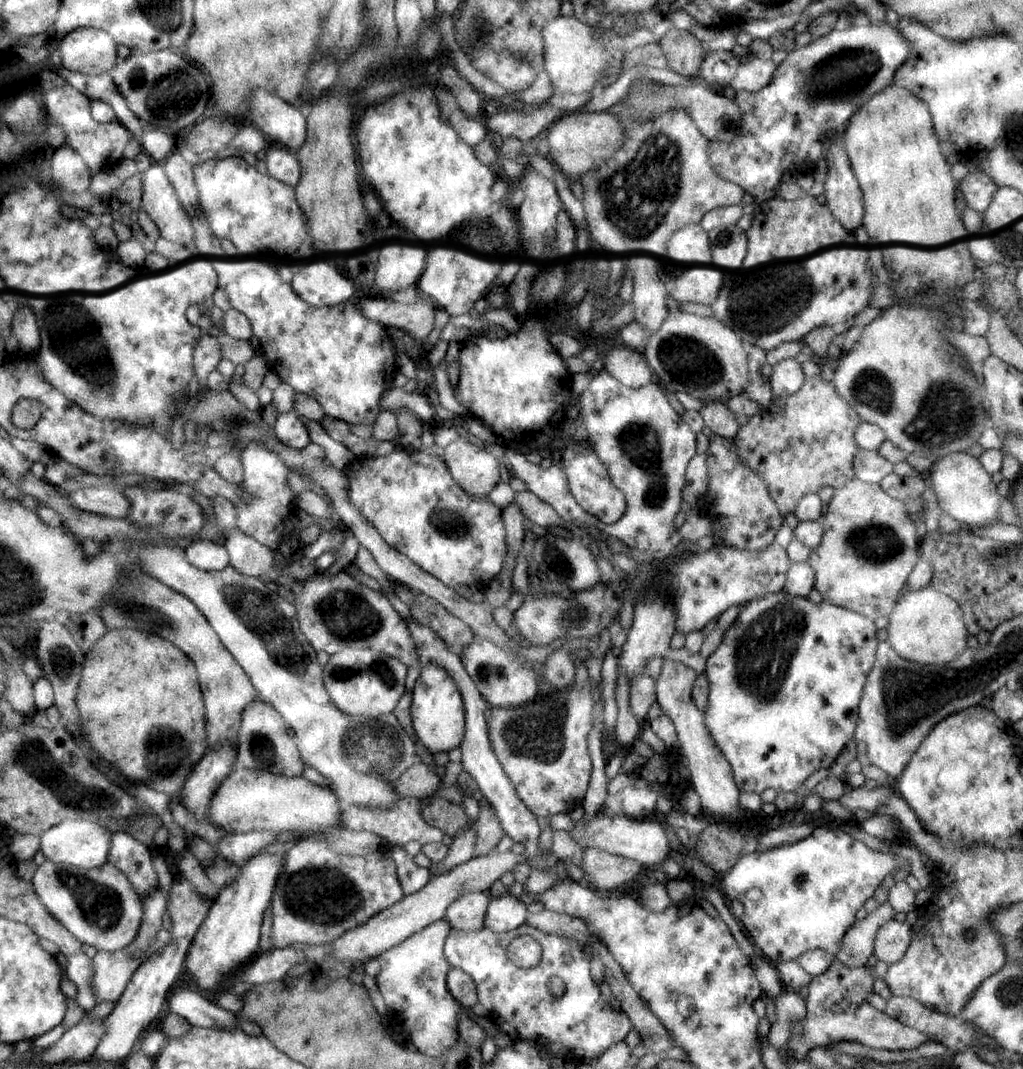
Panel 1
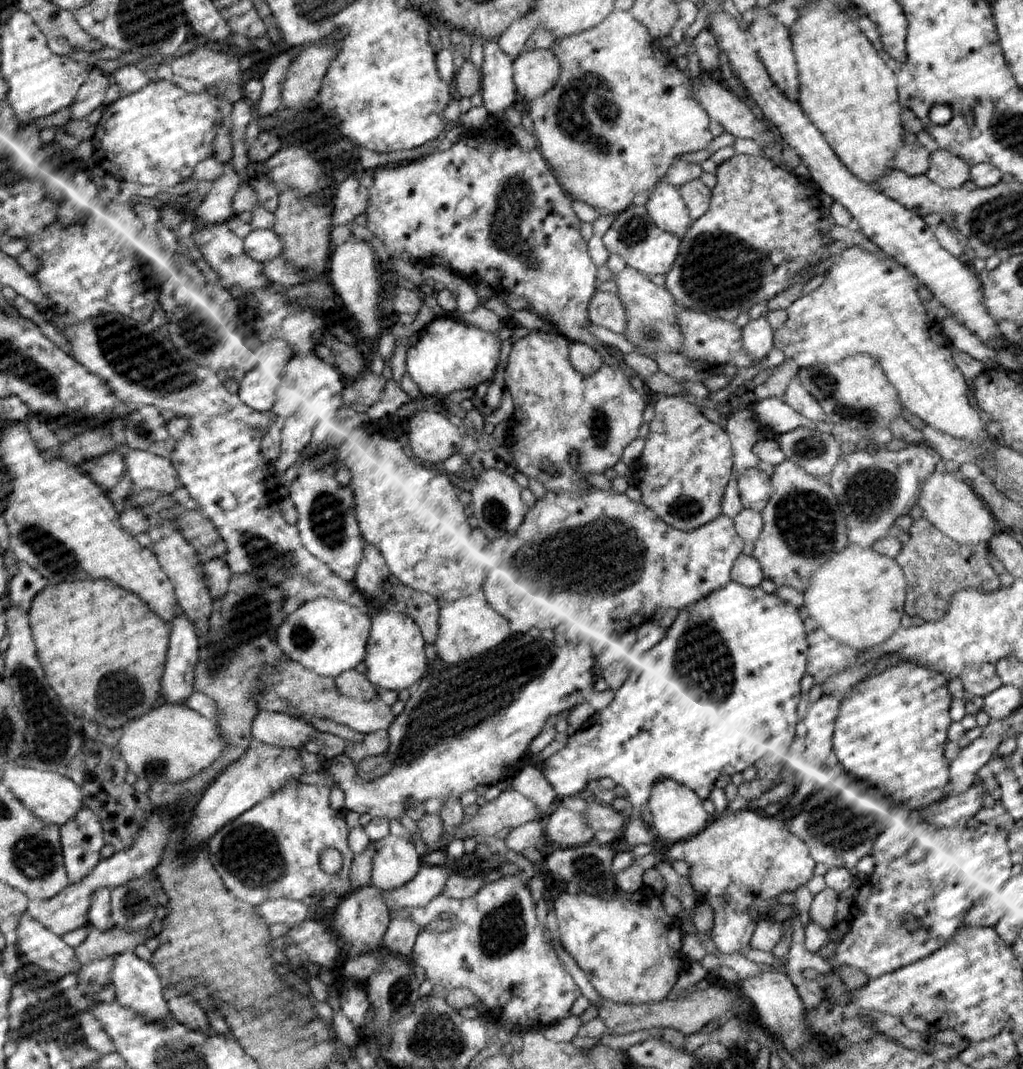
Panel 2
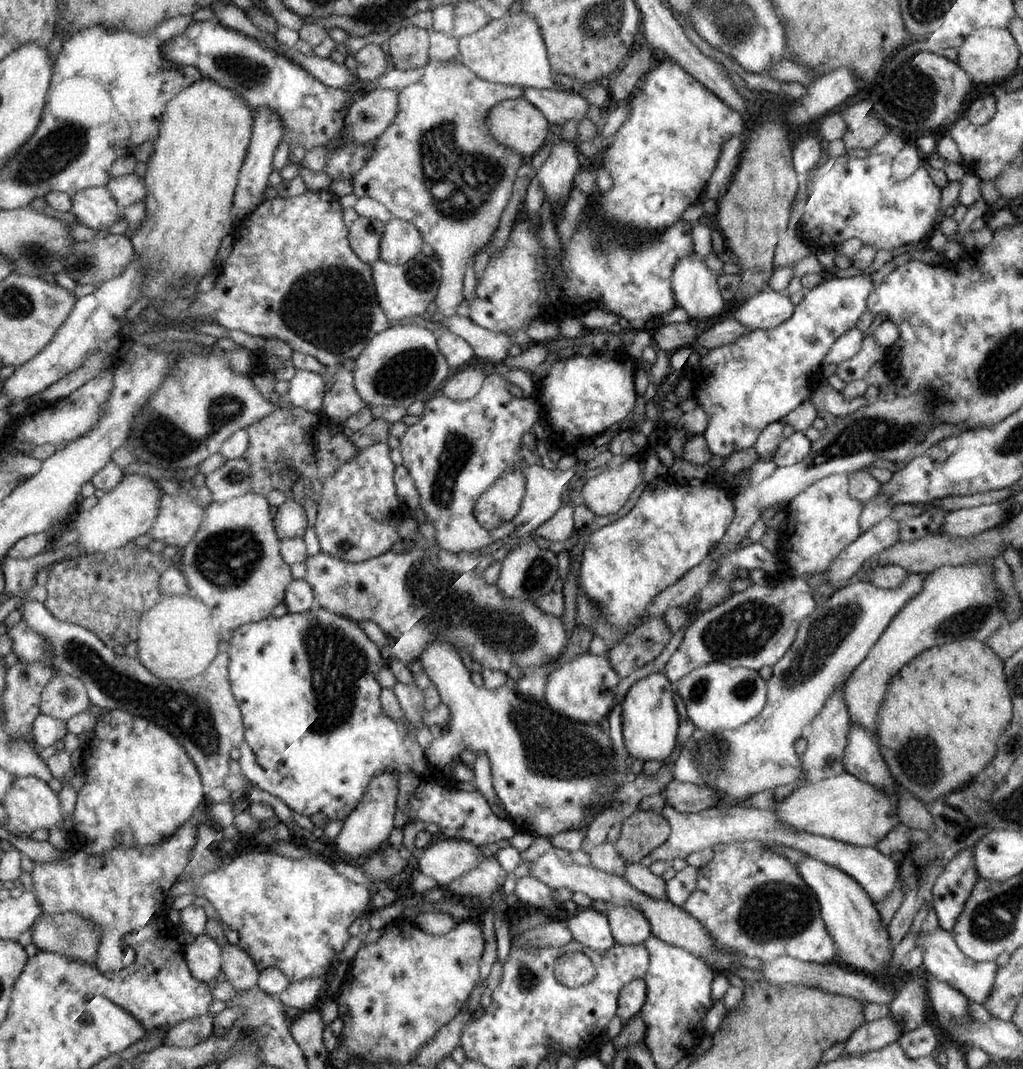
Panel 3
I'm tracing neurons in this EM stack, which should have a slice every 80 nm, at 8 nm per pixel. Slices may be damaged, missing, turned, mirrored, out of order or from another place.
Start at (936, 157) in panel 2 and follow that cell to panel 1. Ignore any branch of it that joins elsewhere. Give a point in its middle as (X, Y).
(1010, 210)

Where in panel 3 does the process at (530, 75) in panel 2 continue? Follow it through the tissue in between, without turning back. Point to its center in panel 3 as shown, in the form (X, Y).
(515, 124)

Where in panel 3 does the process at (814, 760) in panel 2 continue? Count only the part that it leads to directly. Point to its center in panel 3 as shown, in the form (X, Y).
(201, 713)

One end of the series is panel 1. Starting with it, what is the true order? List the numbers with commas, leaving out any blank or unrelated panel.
1, 3, 2

